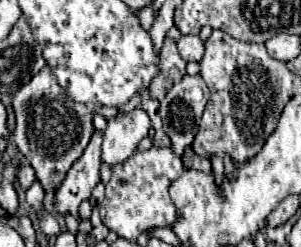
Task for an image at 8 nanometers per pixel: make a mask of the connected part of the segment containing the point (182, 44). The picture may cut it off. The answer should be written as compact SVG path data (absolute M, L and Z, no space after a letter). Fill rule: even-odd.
M182 36L178 40L178 52L180 52L182 60L186 60L186 62L192 62L192 60L200 62L204 56L204 44L198 36Z

